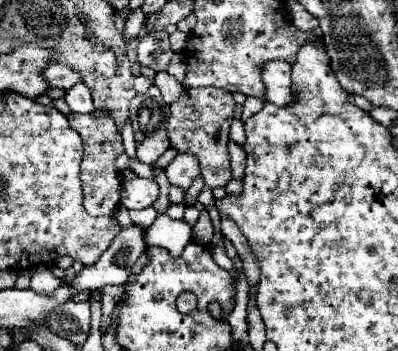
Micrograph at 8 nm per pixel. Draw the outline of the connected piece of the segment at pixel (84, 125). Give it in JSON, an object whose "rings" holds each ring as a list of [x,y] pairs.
{"rings":[[[94,110],[90,114],[68,114],[70,128],[76,130],[84,142],[84,156],[80,164],[80,182],[84,192],[84,208],[88,214],[114,214],[114,210],[120,204],[120,192],[122,192],[122,178],[120,170],[116,166],[116,158],[124,152],[122,136],[118,132],[118,126],[110,112],[106,110]]]}

